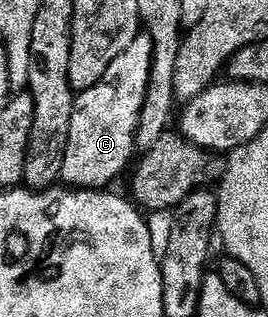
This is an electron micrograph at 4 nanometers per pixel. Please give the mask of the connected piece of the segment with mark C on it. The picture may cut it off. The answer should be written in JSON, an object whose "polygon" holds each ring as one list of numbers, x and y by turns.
{"polygon":[[140,32,109,64,105,76,88,90,78,91,73,116,69,124,69,144,65,148,62,181,68,187,80,190,97,190,110,187,111,181,130,167,133,162,131,153,136,153,135,133,141,104,149,84,149,72,153,60,153,44,146,32]]}

